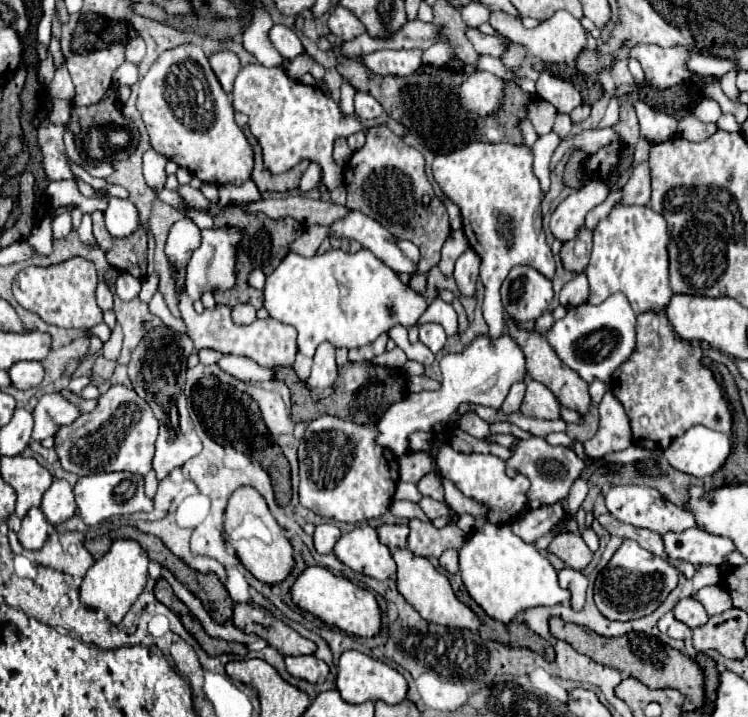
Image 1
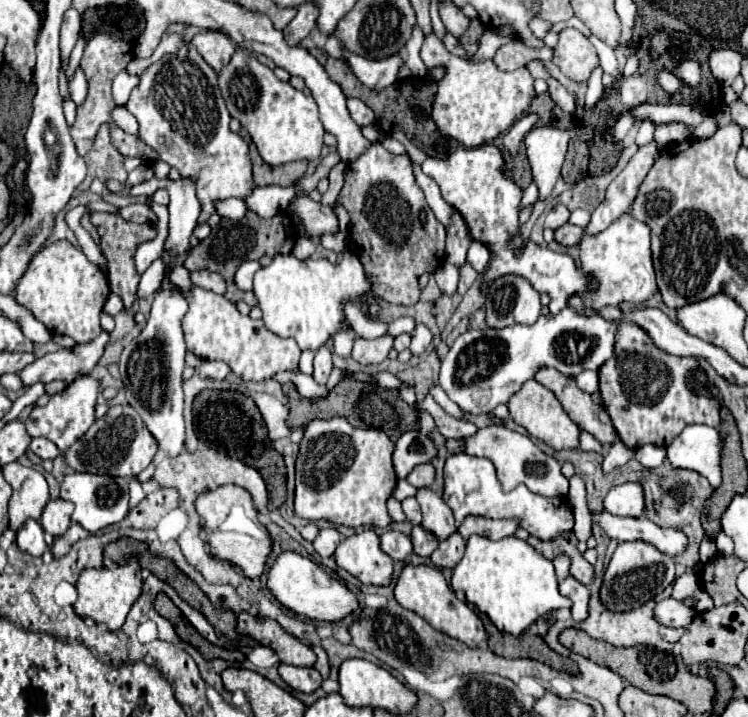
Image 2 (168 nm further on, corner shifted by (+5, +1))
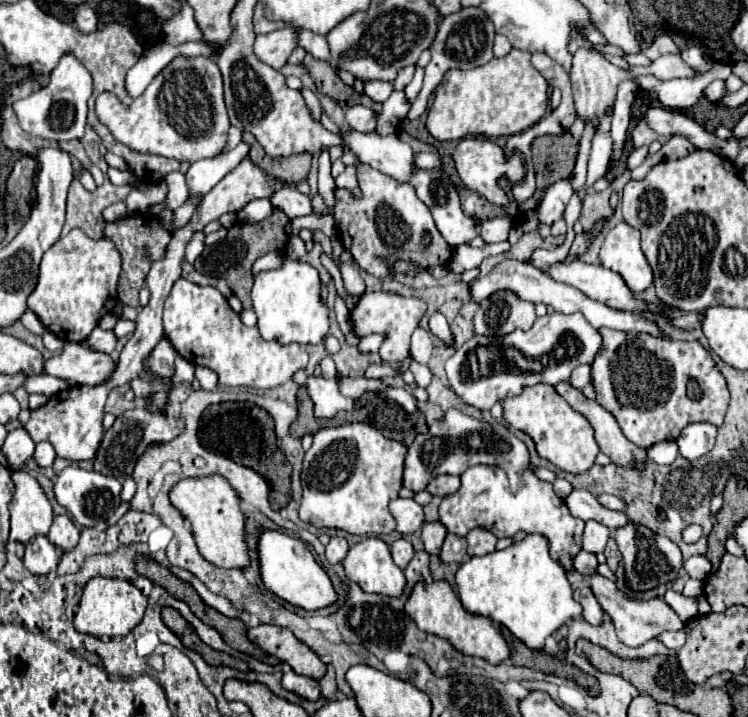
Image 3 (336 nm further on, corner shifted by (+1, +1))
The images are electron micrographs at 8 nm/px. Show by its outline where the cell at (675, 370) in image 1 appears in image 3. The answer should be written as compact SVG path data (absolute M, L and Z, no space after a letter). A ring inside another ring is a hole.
M602 327L600 335L604 339L604 345L592 363L592 383L596 389L596 401L616 417L622 433L634 445L648 449L654 443L672 441L690 423L712 423L716 427L722 425L730 401L728 387L716 363L712 361L710 353L698 341L668 341L668 339L650 337L646 333L630 333L630 331L626 333L608 327ZM688 379L694 379L700 385L704 393L702 399L692 401L686 395Z

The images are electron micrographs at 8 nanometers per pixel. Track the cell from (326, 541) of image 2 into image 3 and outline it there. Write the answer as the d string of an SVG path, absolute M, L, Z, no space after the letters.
M332 537L330 543L326 545L326 559L334 565L340 563L348 553L348 543L344 537Z

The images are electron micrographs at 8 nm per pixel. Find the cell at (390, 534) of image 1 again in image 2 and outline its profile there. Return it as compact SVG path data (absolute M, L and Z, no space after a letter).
M398 531L382 533L380 535L380 545L382 545L384 553L388 553L392 559L398 559L398 561L404 561L414 551L410 537L404 535L404 533L398 533Z

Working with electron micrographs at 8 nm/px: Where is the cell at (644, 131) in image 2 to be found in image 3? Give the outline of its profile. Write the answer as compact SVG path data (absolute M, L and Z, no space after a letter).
M642 145L642 147L634 149L634 151L632 151L632 155L628 157L628 167L630 167L630 169L638 167L638 165L646 159L646 155L648 155L648 145Z

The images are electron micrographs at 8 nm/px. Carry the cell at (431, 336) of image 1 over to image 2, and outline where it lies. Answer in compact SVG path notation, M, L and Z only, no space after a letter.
M416 325L414 331L410 333L410 337L412 337L412 343L410 343L412 355L424 353L432 343L432 333L430 333L430 329L426 325Z

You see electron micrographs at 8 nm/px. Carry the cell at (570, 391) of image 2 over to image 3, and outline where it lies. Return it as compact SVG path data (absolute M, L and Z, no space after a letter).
M558 383L554 387L570 403L572 409L582 413L590 421L590 425L594 429L594 437L596 437L602 453L606 453L616 465L634 465L634 467L644 465L646 449L636 447L632 441L628 441L624 437L624 433L620 431L612 413L608 413L596 401L586 399L582 395L582 391L574 389L570 383Z

